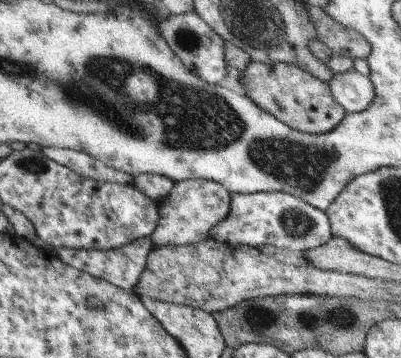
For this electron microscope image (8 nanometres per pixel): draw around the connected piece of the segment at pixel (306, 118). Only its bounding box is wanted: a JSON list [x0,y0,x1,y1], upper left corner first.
[239,60,347,135]

